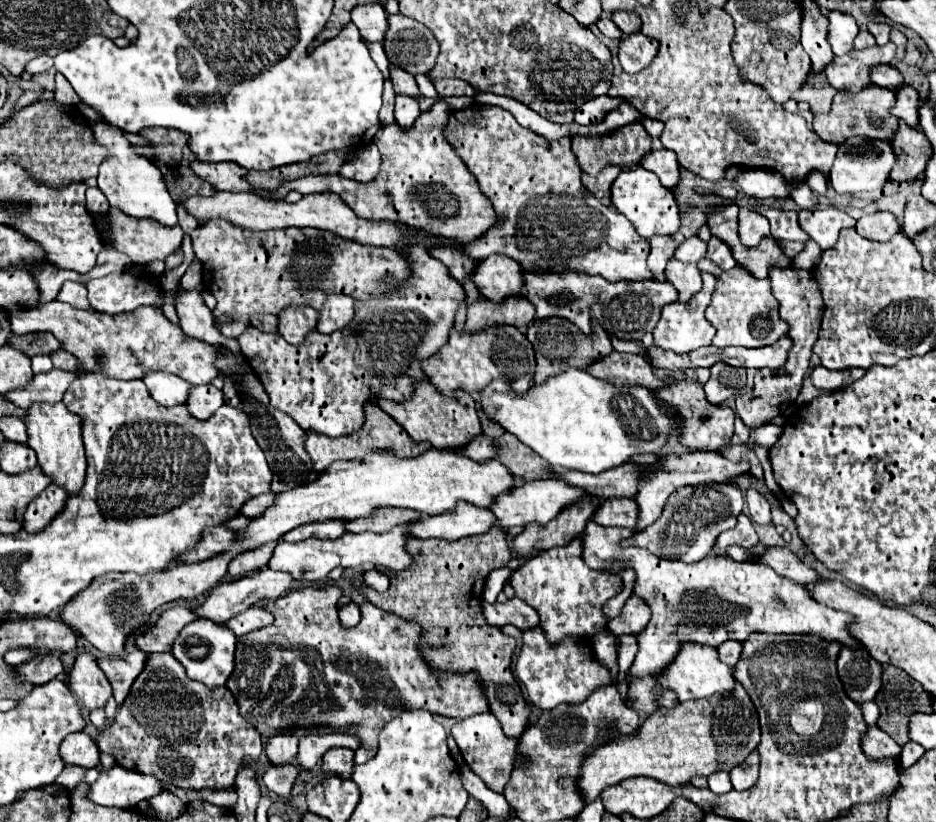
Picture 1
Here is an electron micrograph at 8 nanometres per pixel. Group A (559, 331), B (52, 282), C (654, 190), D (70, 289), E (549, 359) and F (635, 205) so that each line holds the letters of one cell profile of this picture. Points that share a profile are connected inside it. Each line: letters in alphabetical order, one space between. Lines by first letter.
A E
B
C F
D

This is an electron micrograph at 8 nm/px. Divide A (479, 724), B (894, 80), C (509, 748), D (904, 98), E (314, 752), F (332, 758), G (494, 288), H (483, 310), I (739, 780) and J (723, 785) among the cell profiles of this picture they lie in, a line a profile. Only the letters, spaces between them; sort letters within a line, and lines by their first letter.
A C
B
D
E
F
G
H
I
J

